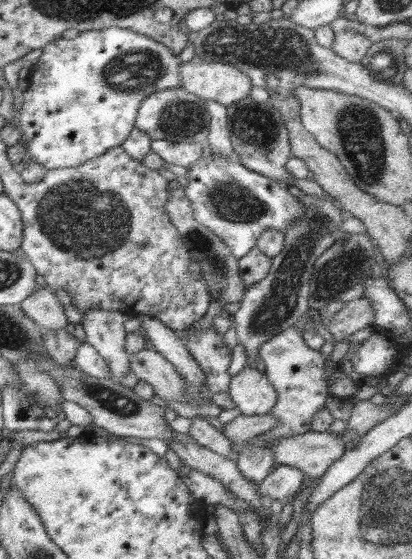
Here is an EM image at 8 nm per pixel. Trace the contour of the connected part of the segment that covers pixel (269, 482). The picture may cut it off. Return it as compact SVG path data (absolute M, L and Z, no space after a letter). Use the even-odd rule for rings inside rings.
M278 464L258 485L257 492L268 505L272 501L292 500L302 487L305 473L296 467Z

